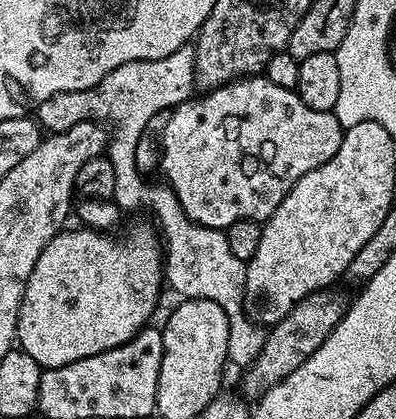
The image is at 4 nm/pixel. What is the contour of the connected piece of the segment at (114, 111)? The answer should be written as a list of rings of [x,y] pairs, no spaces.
[[[188,44],[172,51],[172,55],[164,55],[164,59],[124,63],[90,89],[52,95],[36,107],[36,120],[50,133],[68,131],[68,127],[78,121],[97,121],[108,126],[108,156],[116,171],[116,191],[112,199],[123,211],[151,209],[158,216],[156,225],[164,238],[165,284],[169,288],[171,285],[179,298],[212,299],[212,303],[224,307],[230,328],[226,352],[229,364],[245,367],[260,355],[267,335],[267,330],[255,325],[246,313],[247,262],[232,255],[223,230],[190,221],[170,185],[146,181],[145,175],[138,170],[138,144],[150,120],[157,113],[165,114],[174,106],[189,101],[194,92],[194,46]]]

